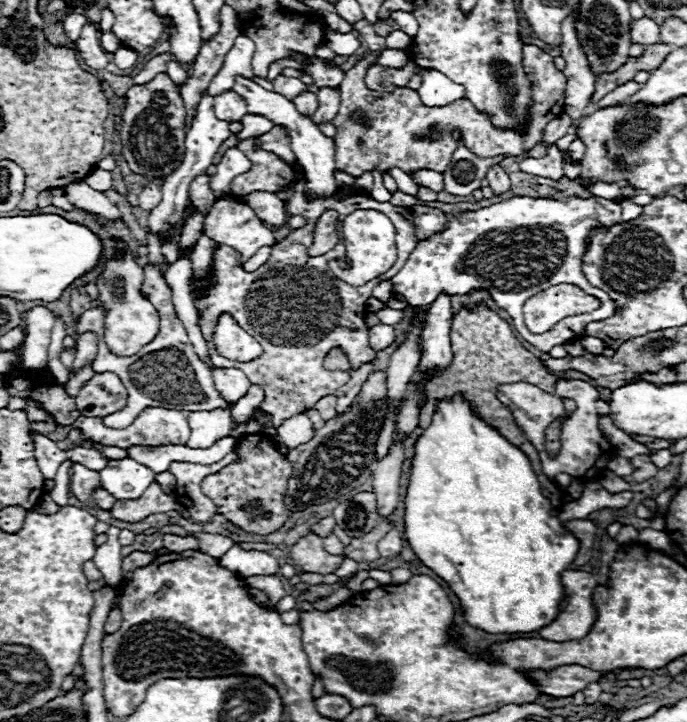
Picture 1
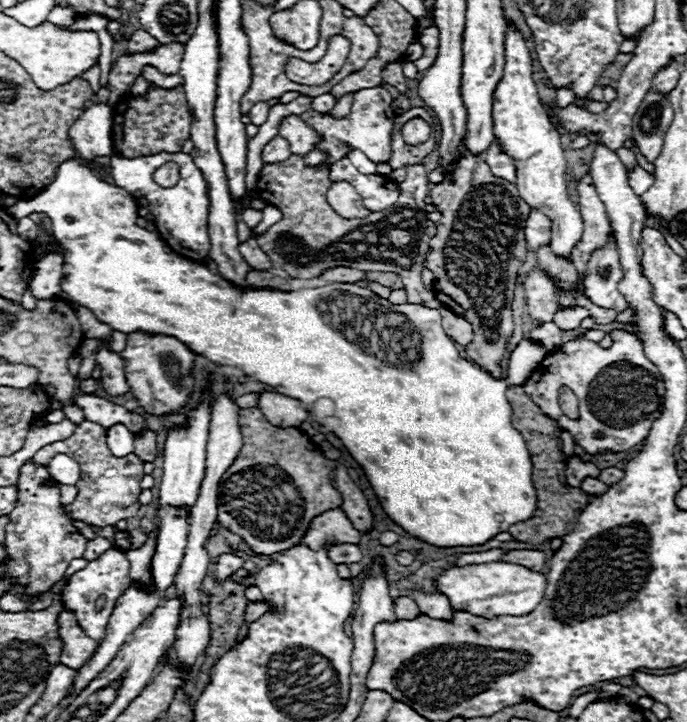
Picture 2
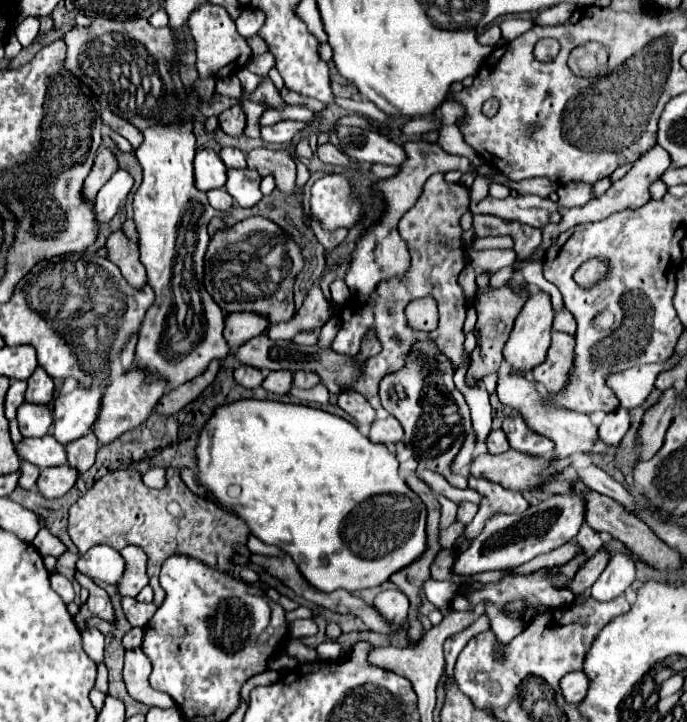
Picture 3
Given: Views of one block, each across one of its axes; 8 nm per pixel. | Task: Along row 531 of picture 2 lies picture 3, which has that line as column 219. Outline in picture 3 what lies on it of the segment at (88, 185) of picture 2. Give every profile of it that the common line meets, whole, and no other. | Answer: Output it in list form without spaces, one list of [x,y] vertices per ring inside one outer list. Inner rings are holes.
[[[244,398],[236,400],[232,404],[222,404],[214,410],[210,420],[204,424],[204,428],[198,434],[198,444],[196,444],[196,482],[198,486],[208,488],[212,500],[216,500],[218,506],[232,510],[238,518],[242,518],[250,532],[262,540],[264,544],[274,544],[282,550],[286,550],[292,560],[298,564],[302,576],[322,592],[332,592],[336,588],[344,590],[362,590],[362,588],[372,588],[380,586],[384,580],[390,578],[396,570],[408,566],[412,560],[424,552],[426,544],[426,508],[422,500],[412,494],[412,490],[404,484],[404,480],[398,476],[398,460],[392,452],[388,452],[386,446],[370,442],[360,430],[350,424],[344,418],[338,418],[334,414],[328,414],[318,408],[310,406],[300,406],[300,404],[284,404],[284,402],[270,402],[270,400],[254,400],[254,398]]]

